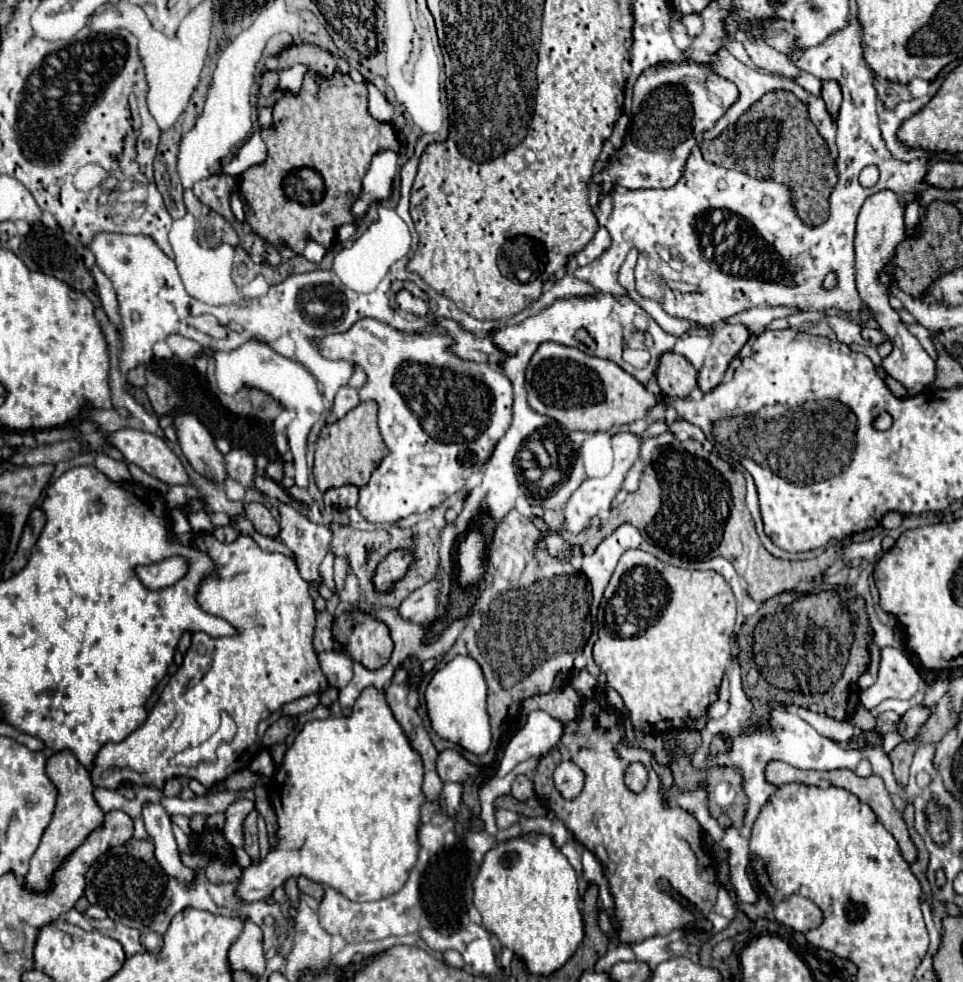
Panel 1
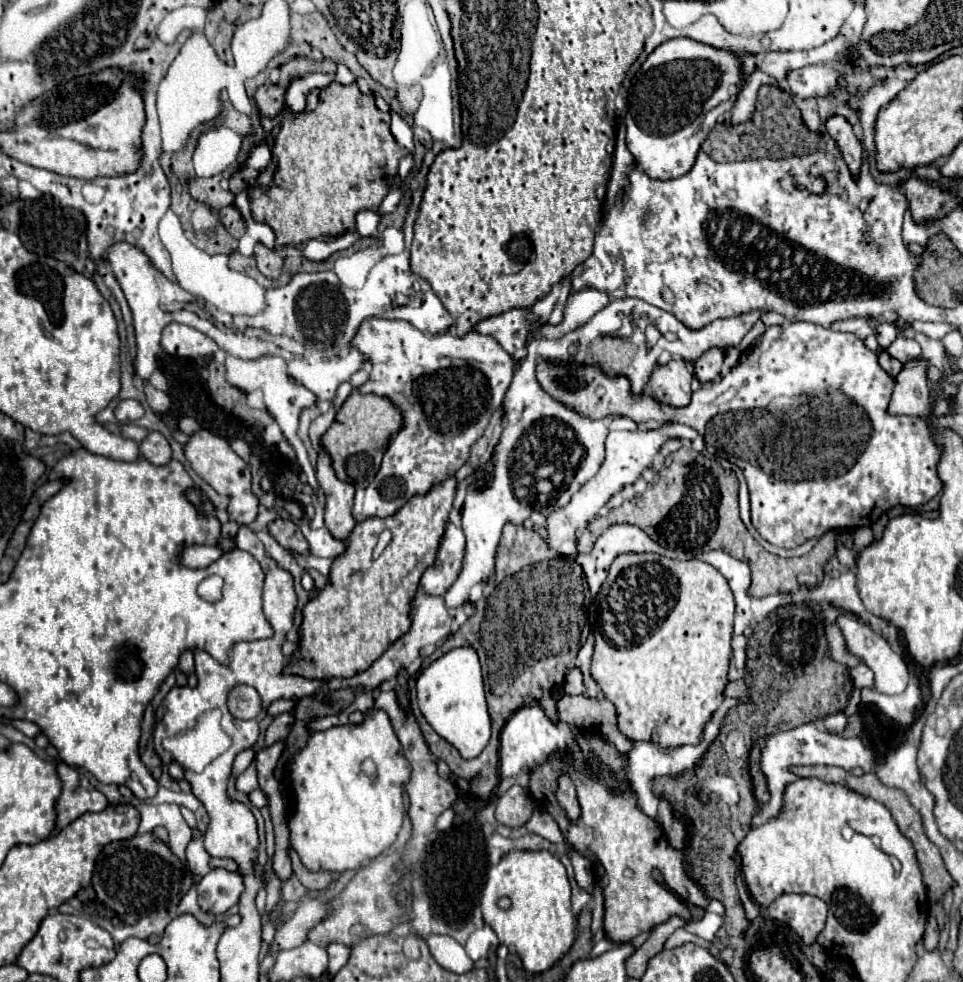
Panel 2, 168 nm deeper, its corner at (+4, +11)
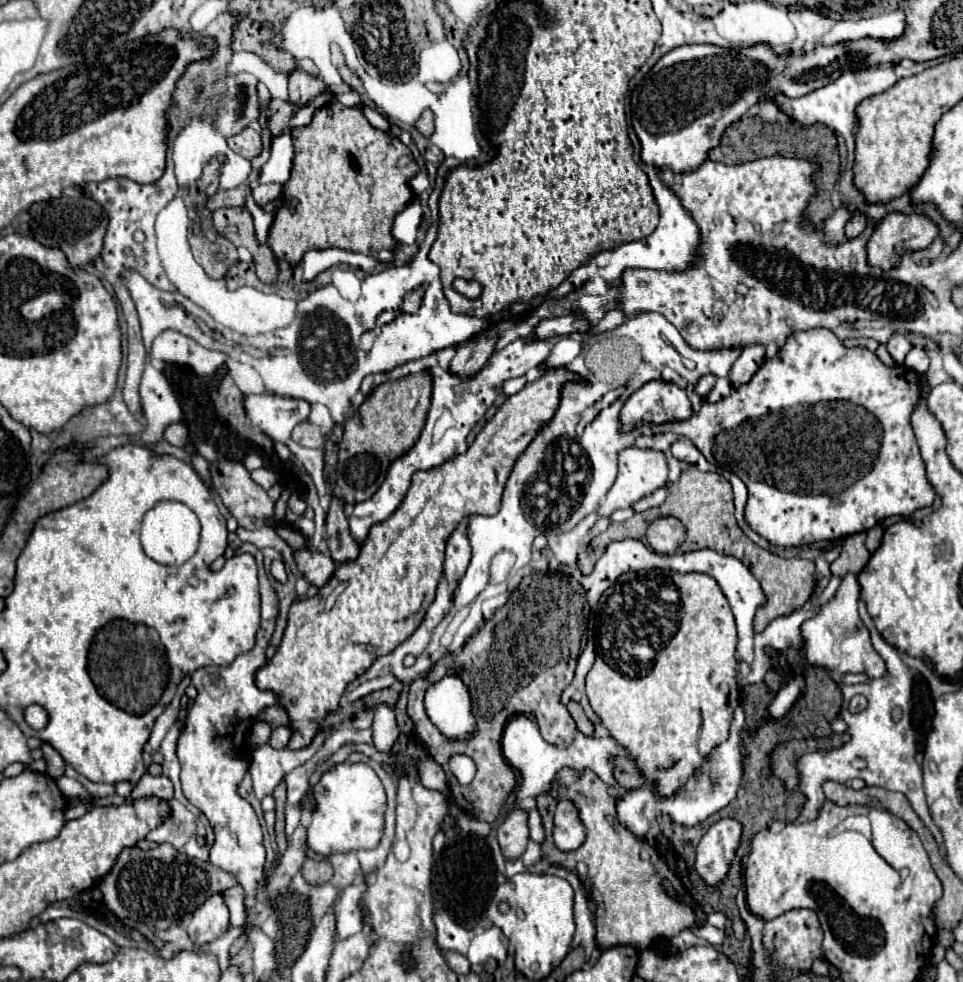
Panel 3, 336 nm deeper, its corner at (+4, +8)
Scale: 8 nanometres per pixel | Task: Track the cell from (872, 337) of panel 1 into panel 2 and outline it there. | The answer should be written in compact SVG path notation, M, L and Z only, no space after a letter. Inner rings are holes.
M878 324L876 326L876 338L878 338L878 344L882 350L888 348L896 336L898 336L898 328L894 324Z

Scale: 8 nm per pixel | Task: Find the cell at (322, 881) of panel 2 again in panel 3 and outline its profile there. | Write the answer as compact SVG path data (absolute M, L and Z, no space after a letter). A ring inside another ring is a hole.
M306 859L302 865L302 873L304 873L304 879L308 883L318 885L318 883L330 881L334 869L326 859Z

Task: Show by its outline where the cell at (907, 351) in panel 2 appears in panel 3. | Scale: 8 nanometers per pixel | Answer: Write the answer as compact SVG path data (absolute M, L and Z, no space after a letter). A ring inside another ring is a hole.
M914 347L914 351L910 351L910 355L906 355L906 361L904 361L906 367L918 371L918 373L926 373L928 371L928 355L922 347Z

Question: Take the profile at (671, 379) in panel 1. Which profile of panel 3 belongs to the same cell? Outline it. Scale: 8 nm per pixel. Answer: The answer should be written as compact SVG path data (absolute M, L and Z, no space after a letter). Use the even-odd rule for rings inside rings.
M650 381L634 391L622 411L620 411L620 425L622 433L634 431L640 423L674 423L684 421L692 415L690 401L686 391L676 387L674 383L666 381Z

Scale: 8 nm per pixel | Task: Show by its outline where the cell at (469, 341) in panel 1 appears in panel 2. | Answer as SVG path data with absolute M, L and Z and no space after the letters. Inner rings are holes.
M508 310L498 316L480 320L474 330L478 334L492 336L510 356L526 348L526 336L530 334L532 322L524 320L524 310Z

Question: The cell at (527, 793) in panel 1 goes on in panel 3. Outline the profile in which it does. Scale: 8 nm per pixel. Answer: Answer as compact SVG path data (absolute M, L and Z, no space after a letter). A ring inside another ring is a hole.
M518 809L498 827L498 845L504 859L516 861L526 851L526 843L528 843L528 817L526 811Z

